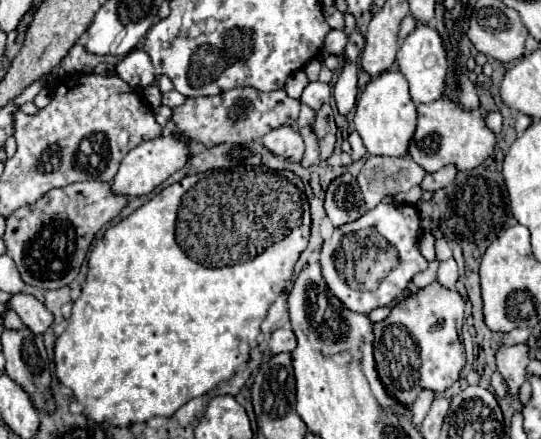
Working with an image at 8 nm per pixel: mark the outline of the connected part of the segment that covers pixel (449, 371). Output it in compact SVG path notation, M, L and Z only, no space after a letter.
M432 282L424 290L408 296L392 308L392 314L374 324L374 356L384 386L398 402L412 406L424 388L436 394L450 388L466 362L464 344L456 328L456 318L464 312L464 300L458 292Z

